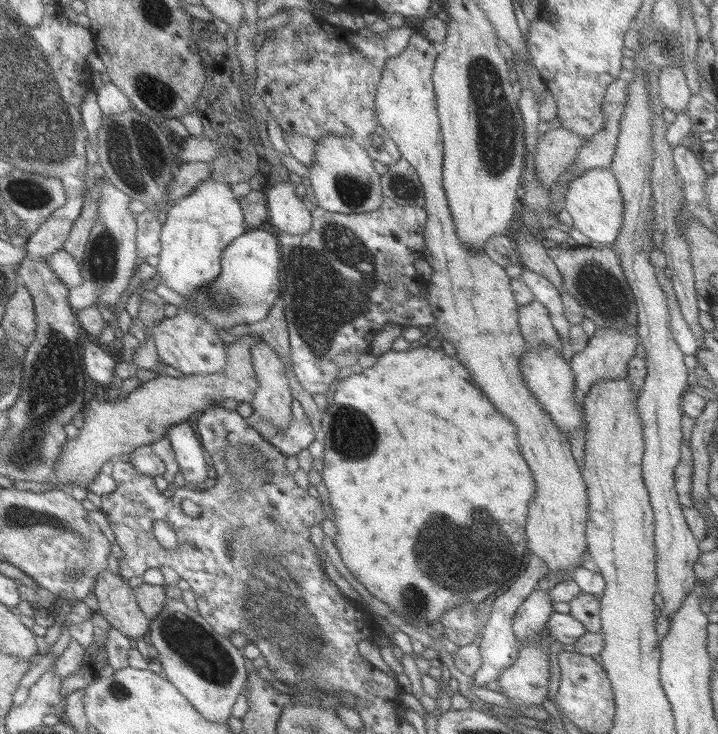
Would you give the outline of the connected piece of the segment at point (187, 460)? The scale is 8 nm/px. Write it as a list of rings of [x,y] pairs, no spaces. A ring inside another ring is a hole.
[[[187,421],[176,423],[165,431],[165,438],[170,440],[179,471],[190,487],[199,488],[208,477],[209,466],[204,461],[204,449],[200,440],[194,437],[194,429]]]

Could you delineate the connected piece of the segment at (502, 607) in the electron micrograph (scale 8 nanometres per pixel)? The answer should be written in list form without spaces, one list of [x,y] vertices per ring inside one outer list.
[[[530,554],[526,560],[527,564],[523,567],[516,580],[514,580],[514,583],[509,585],[508,590],[500,594],[500,596],[495,597],[495,600],[492,601],[490,617],[488,617],[484,628],[481,630],[482,641],[479,646],[481,665],[473,676],[474,686],[485,688],[488,682],[494,682],[500,676],[502,670],[513,666],[513,662],[516,660],[519,642],[516,640],[514,632],[512,632],[512,617],[514,617],[514,612],[520,607],[522,601],[538,588],[538,581],[548,575],[548,568],[546,568],[540,558],[536,558],[535,555]]]

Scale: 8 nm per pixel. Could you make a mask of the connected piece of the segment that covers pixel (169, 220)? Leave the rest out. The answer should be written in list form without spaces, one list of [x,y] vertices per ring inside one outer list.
[[[206,177],[192,193],[169,205],[161,224],[161,252],[157,272],[162,284],[193,305],[195,292],[221,274],[221,257],[226,246],[248,231],[243,208],[230,184]]]

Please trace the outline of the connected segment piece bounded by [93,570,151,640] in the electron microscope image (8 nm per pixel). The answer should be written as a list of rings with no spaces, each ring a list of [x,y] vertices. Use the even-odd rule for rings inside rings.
[[[110,570],[100,573],[93,593],[99,604],[96,612],[124,636],[140,640],[149,632],[151,620],[138,606],[132,586],[119,574]]]

